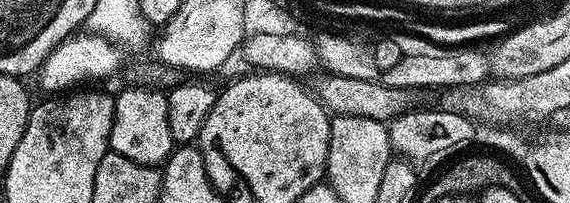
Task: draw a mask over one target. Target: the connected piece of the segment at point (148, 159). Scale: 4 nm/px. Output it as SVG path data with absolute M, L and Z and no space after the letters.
M130 87L121 95L114 97L114 123L111 124L109 149L119 156L127 156L127 160L135 160L135 164L160 167L165 159L173 153L175 143L171 130L167 128L167 100L160 89L152 87Z

